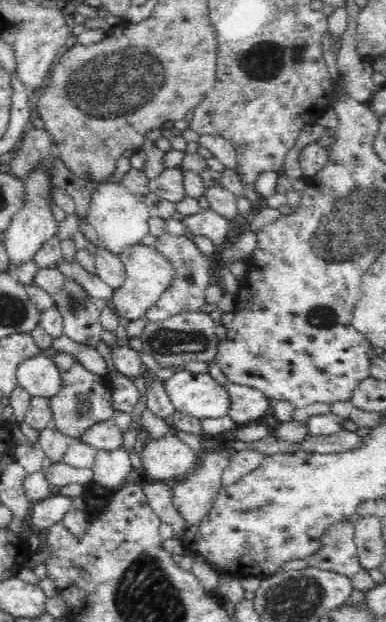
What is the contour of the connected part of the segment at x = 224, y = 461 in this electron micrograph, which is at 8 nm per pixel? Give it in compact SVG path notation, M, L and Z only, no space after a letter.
M232 448L216 451L204 450L194 471L173 483L172 502L181 517L185 518L186 526L197 525L210 514L214 500L216 500L219 491L222 490L220 486L222 486L223 472L230 466L231 458L235 454L236 452Z

